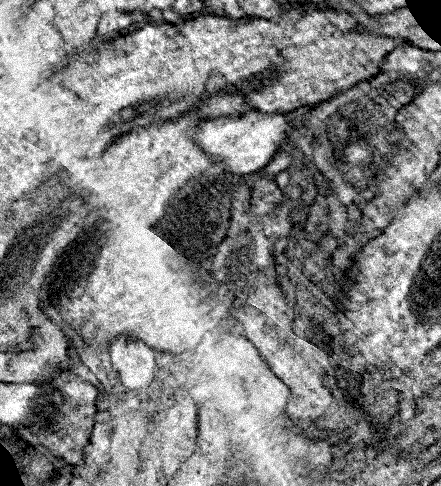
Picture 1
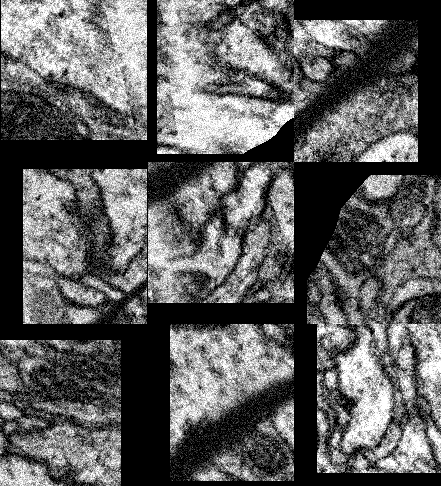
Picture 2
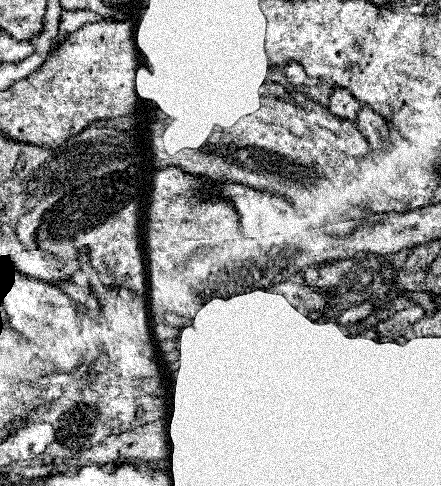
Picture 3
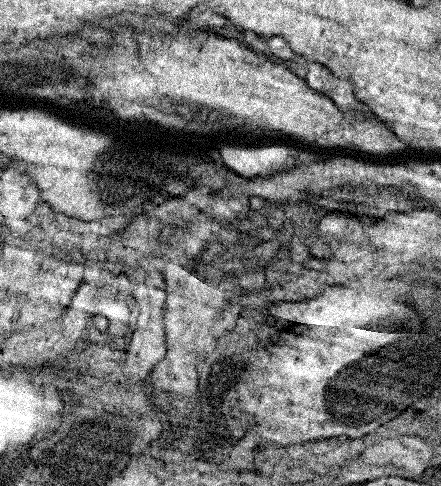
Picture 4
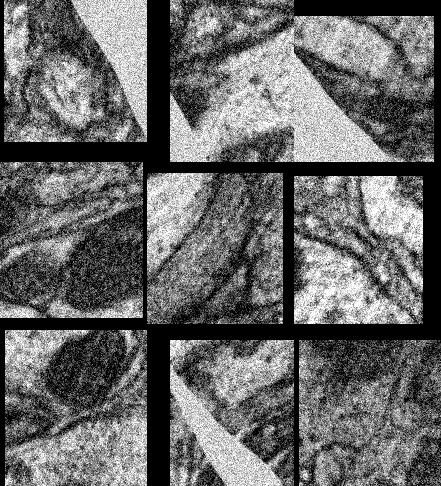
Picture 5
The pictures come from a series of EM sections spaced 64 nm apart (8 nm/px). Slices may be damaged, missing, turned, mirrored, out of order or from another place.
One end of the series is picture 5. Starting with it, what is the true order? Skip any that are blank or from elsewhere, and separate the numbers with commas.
5, 2, 3, 4, 1

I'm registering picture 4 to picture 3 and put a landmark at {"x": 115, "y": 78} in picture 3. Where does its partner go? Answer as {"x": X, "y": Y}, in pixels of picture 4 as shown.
{"x": 66, "y": 0}

